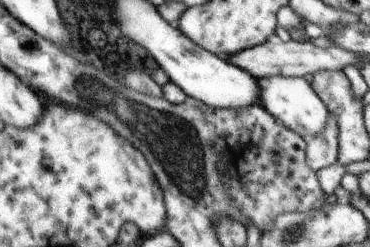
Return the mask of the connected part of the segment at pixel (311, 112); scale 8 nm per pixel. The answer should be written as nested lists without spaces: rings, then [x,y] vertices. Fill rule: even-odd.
[[[269,77],[259,80],[261,85],[261,99],[263,107],[269,111],[282,125],[297,133],[307,141],[312,140],[321,133],[327,123],[327,109],[321,103],[320,96],[313,90],[311,82],[301,77]]]

